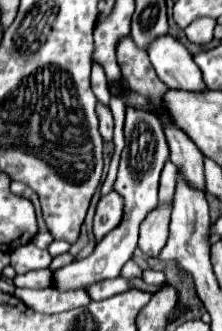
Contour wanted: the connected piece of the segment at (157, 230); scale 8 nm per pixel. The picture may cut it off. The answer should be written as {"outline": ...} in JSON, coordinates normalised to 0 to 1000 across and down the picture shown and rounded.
{"outline":[[[712,622],[694,640],[667,647],[667,665],[649,665],[649,677],[631,683],[622,749],[676,779],[712,779],[721,755],[739,749],[739,725],[757,725],[766,640],[775,628]]]}

